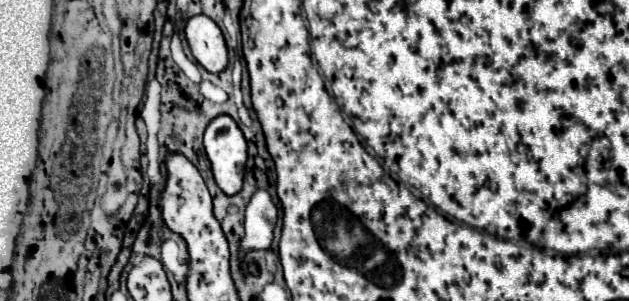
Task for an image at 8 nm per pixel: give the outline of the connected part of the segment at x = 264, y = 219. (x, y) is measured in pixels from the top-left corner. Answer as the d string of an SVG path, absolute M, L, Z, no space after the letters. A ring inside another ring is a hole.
M258 190L246 208L246 236L242 240L242 252L270 248L276 218L276 206L270 194L266 190Z

